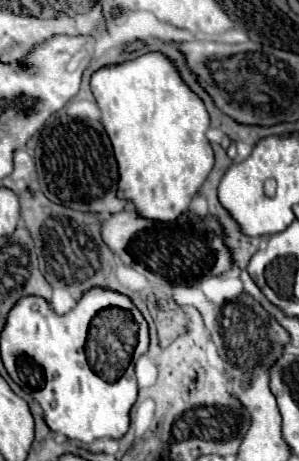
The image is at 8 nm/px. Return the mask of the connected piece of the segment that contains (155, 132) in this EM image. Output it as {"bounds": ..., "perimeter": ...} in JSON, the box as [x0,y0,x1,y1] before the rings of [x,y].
{"bounds":[91,51,213,221],"perimeter":[[[151,51],[137,59],[97,69],[91,75],[91,91],[101,109],[101,123],[109,133],[119,163],[121,179],[117,195],[129,199],[143,217],[155,221],[177,219],[187,211],[193,195],[201,189],[205,177],[213,169],[213,149],[205,137],[205,131],[209,129],[209,113],[203,99],[187,87],[173,59],[161,51]]]}

